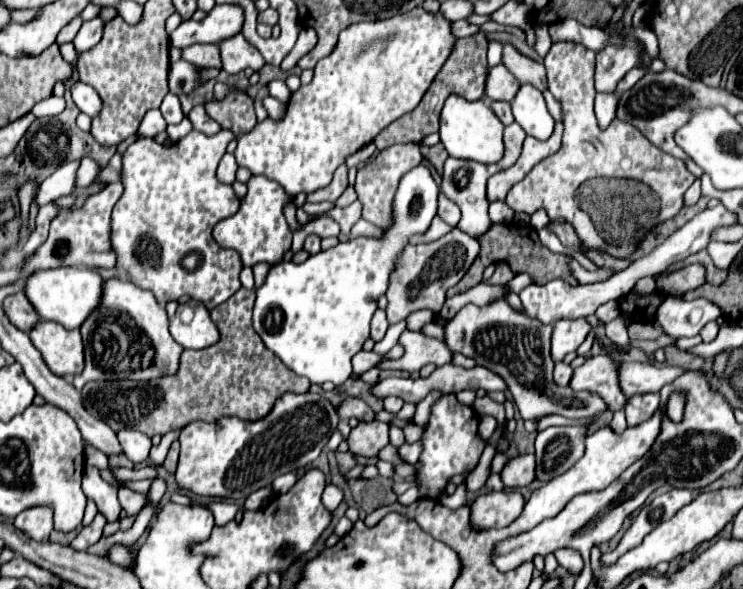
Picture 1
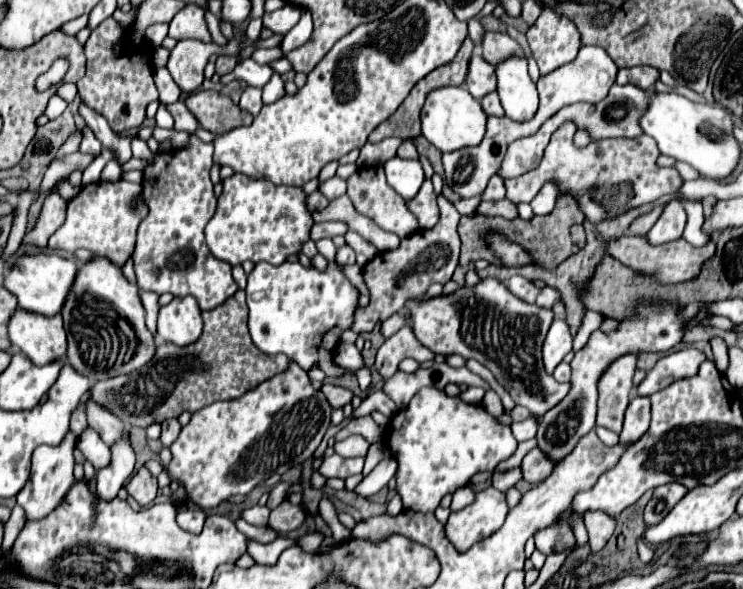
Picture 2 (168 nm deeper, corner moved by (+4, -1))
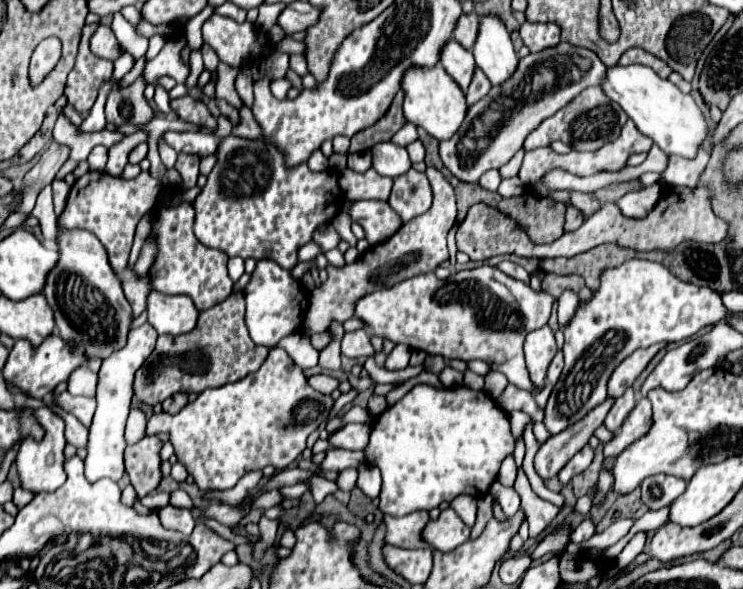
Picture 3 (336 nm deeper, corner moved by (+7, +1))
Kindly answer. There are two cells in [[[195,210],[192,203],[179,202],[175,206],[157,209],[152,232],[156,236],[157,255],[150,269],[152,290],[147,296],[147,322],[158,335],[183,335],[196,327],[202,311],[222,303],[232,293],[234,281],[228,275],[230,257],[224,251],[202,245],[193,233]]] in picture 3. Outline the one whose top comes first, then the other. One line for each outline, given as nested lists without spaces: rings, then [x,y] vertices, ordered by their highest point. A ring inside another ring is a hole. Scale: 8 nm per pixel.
[[[192,203],[157,209],[152,232],[156,236],[157,255],[150,269],[152,290],[164,295],[188,295],[199,312],[222,303],[232,293],[234,281],[228,275],[230,257],[224,251],[202,245],[193,233],[195,210]]]
[[[151,290],[147,296],[147,322],[158,335],[183,335],[196,327],[199,310],[188,295],[164,295]]]

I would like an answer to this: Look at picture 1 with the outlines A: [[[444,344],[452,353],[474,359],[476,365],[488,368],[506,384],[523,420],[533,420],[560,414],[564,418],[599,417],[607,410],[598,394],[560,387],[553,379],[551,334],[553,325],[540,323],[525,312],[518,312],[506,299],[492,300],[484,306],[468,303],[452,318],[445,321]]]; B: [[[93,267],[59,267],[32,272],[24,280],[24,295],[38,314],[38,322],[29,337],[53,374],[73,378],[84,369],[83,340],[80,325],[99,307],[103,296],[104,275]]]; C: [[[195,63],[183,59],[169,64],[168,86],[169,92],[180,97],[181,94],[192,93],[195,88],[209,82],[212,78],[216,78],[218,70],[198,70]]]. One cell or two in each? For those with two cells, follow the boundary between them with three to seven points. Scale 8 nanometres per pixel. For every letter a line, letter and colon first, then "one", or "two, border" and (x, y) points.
A: one
B: two, border (39, 320), (51, 320), (63, 325), (67, 329), (78, 329)
C: one

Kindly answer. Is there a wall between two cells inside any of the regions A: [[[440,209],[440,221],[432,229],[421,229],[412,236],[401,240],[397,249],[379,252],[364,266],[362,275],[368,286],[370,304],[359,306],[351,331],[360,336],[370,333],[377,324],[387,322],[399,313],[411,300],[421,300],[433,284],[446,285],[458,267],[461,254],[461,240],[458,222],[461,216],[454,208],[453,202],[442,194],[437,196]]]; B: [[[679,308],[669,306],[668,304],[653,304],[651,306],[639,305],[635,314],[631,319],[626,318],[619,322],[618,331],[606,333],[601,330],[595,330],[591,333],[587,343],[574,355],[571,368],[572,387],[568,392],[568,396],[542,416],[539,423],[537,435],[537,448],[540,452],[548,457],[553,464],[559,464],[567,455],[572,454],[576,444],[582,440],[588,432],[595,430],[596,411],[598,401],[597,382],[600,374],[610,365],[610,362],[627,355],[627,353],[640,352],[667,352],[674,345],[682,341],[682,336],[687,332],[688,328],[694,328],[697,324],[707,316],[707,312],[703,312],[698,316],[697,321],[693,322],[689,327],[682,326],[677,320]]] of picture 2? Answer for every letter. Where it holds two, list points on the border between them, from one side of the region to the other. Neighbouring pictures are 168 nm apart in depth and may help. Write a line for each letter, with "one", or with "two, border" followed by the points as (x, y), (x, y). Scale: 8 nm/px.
A: one
B: one

